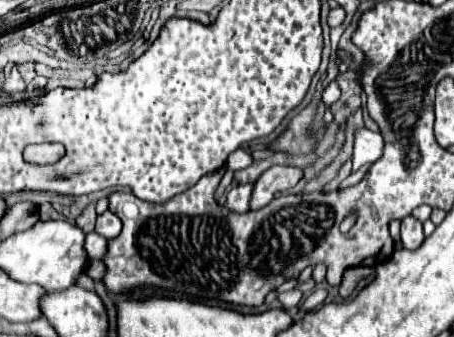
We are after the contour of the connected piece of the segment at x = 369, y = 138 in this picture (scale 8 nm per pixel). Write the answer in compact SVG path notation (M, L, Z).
M359 128L355 132L353 142L353 170L363 164L373 164L383 152L383 138L379 132L371 132L367 128Z

